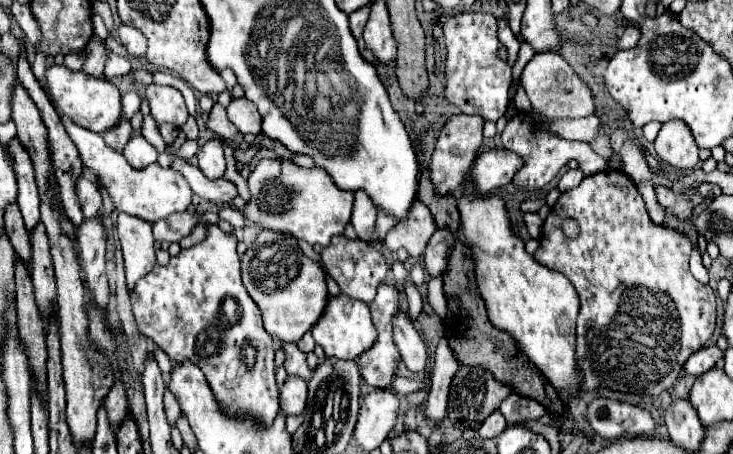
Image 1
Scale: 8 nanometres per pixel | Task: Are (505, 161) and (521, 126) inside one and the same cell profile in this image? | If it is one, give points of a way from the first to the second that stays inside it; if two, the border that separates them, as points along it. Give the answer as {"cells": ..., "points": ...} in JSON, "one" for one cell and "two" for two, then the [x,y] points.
{"cells":"two","points":[[504,149],[516,152],[525,161],[525,165],[518,169],[512,183]]}

